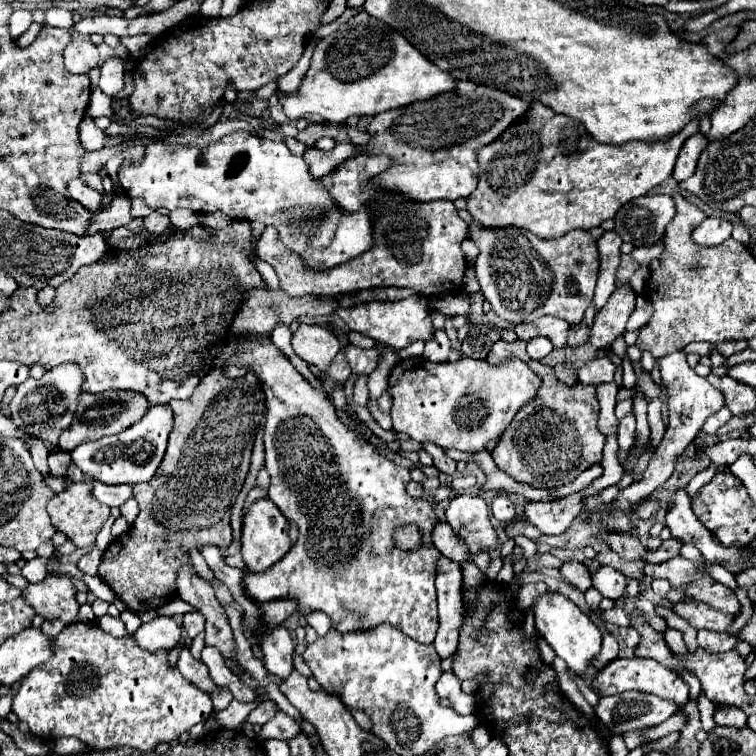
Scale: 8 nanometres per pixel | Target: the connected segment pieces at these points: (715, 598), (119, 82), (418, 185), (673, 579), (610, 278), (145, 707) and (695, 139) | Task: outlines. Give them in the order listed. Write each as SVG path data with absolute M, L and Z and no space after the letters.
M705 574L705 578L695 578L689 586L693 586L693 594L681 594L681 592L671 592L667 594L667 598L677 604L679 600L685 600L685 598L695 598L695 600L701 600L721 612L727 612L727 614L733 614L737 616L741 612L741 604L737 602L735 594L731 588L715 582L711 576Z
M111 56L101 64L101 78L99 78L99 88L107 96L115 96L125 88L123 82L125 76L125 60L119 56Z
M457 82L457 90L449 94L439 94L427 102L415 102L411 106L405 106L401 110L391 110L385 114L379 114L373 118L369 126L369 134L373 136L373 142L367 144L369 154L379 154L385 152L387 156L395 158L395 164L383 172L377 182L389 190L397 190L401 194L409 194L411 198L419 202L429 202L429 200L457 200L457 198L467 198L477 186L477 150L483 148L485 144L493 142L509 124L513 124L521 114L525 114L527 102L523 102L517 96L511 96L503 90L493 90L489 86L479 86L473 82Z
M681 556L669 560L667 564L645 564L645 568L643 568L645 576L667 578L673 588L683 588L685 584L689 584L695 578L697 572L703 572L703 570Z
M605 232L599 240L597 240L597 248L599 248L599 260L601 260L601 270L599 270L599 282L595 288L595 304L596 311L601 310L607 302L607 298L611 296L611 292L615 290L615 272L619 268L619 256L621 256L621 244L623 240L613 232Z
M95 622L67 624L53 640L55 658L37 666L33 674L23 678L13 698L13 712L29 726L29 732L45 742L63 736L75 736L95 750L129 746L151 752L159 742L171 742L193 724L203 722L211 712L211 698L189 682L177 668L167 666L167 652L149 654L141 650L131 636L113 638Z
M697 132L693 134L691 138L687 138L687 142L683 144L681 152L679 152L679 158L675 162L675 170L673 170L673 178L675 180L685 180L689 178L693 172L695 172L695 166L697 166L697 160L699 160L699 154L701 150L709 144L707 136Z

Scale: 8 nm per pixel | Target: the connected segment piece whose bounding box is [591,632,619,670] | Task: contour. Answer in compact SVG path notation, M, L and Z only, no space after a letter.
M603 632L603 644L601 644L601 654L597 654L597 658L593 658L591 662L591 668L595 670L601 670L603 666L607 666L611 660L617 658L617 652L619 652L619 644L617 644L617 638L609 632Z

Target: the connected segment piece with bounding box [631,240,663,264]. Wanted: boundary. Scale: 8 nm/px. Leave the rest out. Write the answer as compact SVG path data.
M663 240L661 242L655 242L653 246L643 246L643 248L635 248L631 252L631 256L639 262L639 264L649 264L651 260L659 258L663 252Z

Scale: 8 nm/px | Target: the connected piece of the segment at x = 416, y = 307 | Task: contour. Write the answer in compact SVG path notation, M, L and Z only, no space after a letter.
M411 296L399 302L365 302L351 308L337 308L337 316L349 326L349 330L359 332L363 336L373 338L379 344L387 344L391 348L405 348L415 340L429 340L433 336L433 324L429 316L429 306L425 296Z

